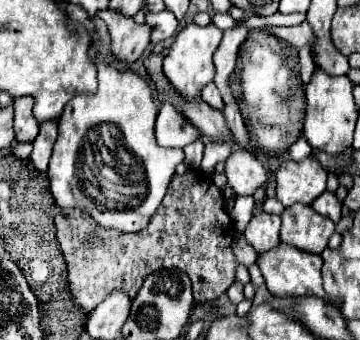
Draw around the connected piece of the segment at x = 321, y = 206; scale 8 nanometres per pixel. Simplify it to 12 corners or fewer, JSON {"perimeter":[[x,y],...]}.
{"perimeter":[[324,191],[312,209],[338,223],[342,205],[336,195]]}

